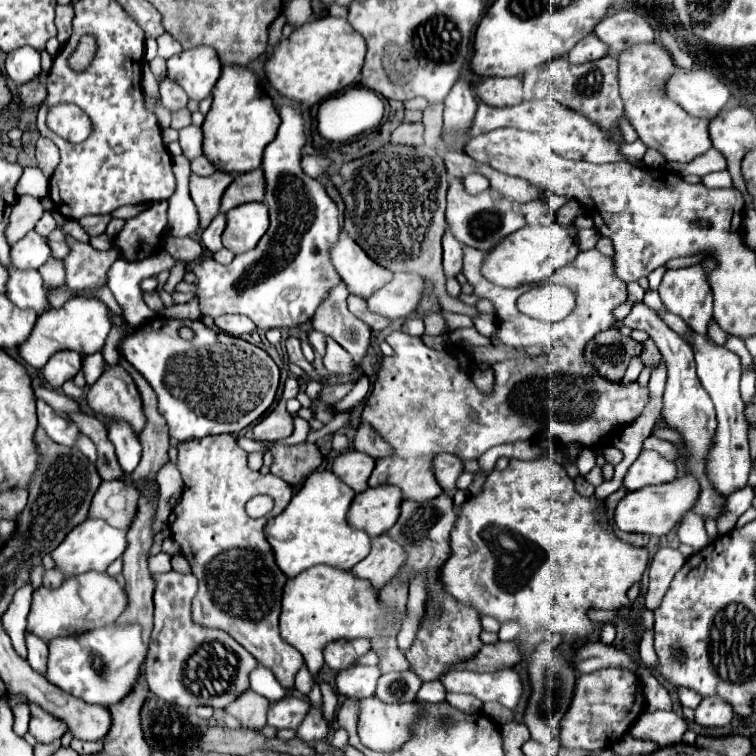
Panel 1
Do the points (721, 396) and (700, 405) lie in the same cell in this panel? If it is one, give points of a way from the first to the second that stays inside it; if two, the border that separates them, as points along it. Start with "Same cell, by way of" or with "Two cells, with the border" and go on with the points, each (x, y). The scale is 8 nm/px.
Two cells, with the border (693, 349), (698, 378), (714, 403), (717, 418), (715, 437), (712, 440), (711, 448), (708, 450), (707, 460)

